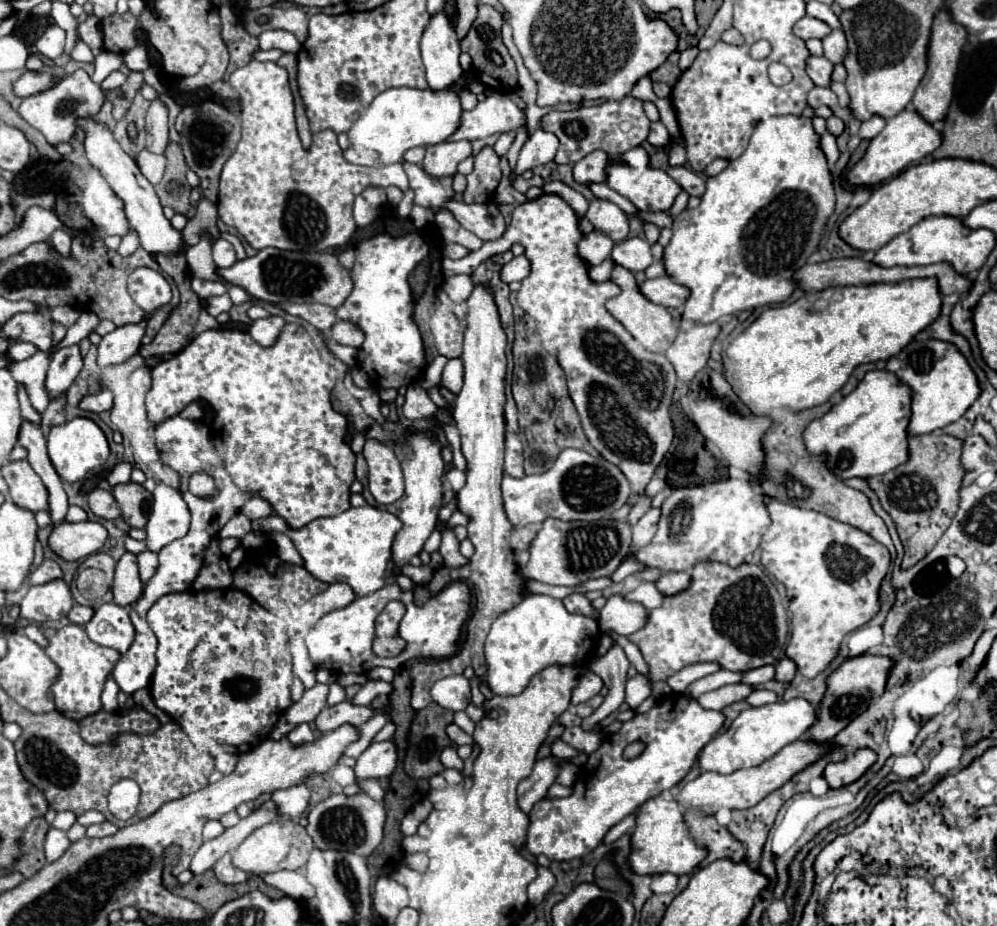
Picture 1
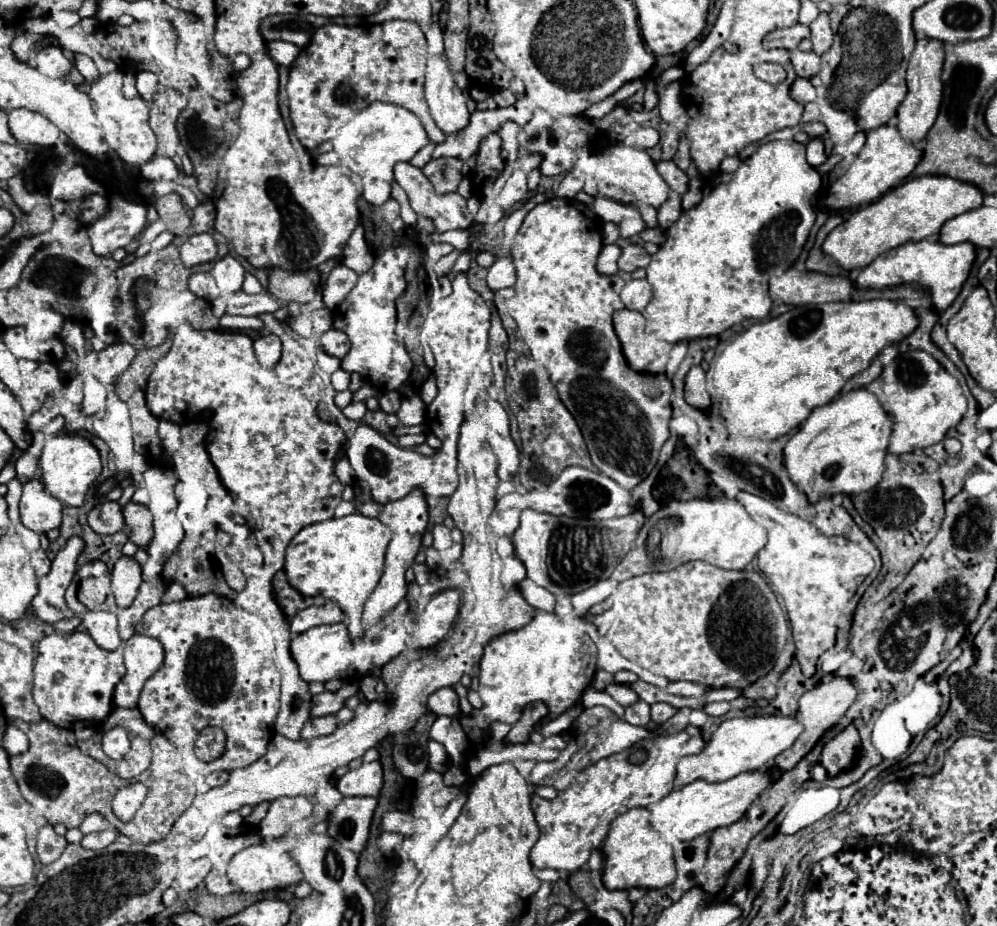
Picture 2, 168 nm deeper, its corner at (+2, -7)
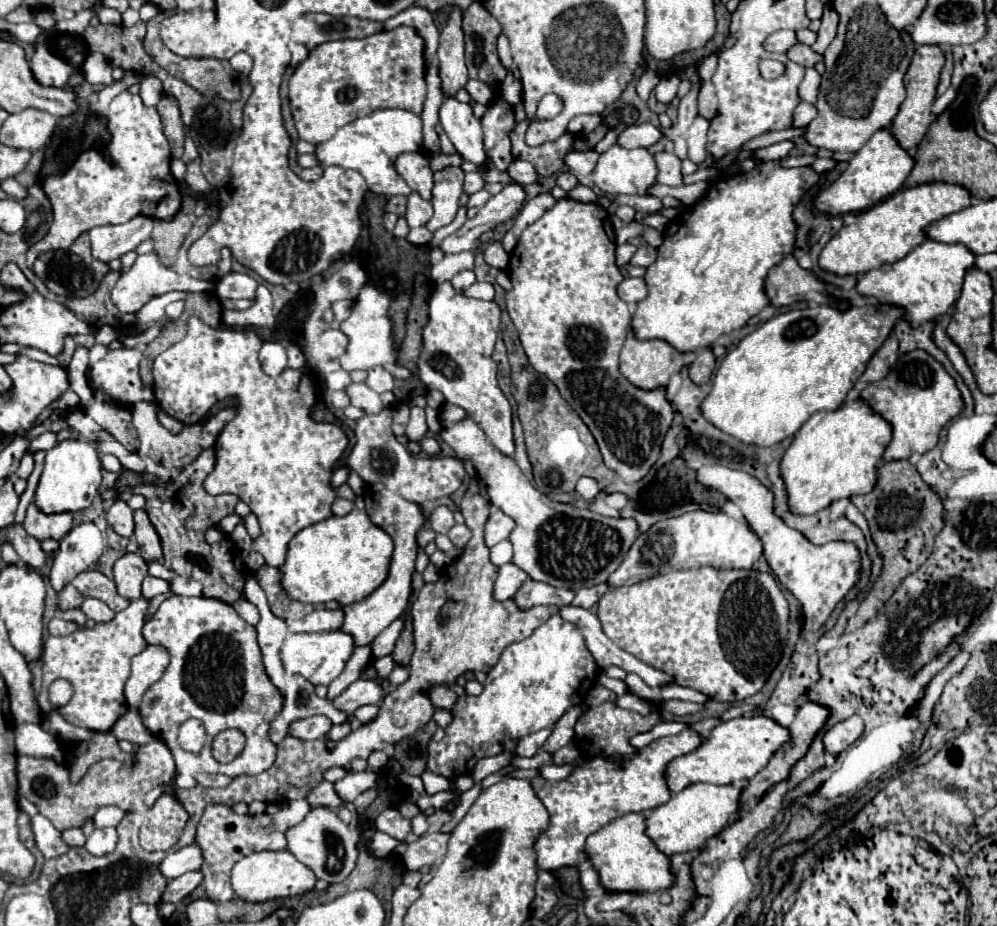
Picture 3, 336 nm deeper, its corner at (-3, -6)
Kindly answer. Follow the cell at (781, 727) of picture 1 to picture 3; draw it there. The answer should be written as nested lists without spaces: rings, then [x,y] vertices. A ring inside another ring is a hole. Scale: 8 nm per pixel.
[[[765,715],[737,717],[731,721],[723,721],[711,731],[711,735],[701,743],[697,751],[681,755],[669,763],[667,767],[669,789],[681,791],[693,783],[743,785],[751,777],[755,777],[769,763],[769,759],[781,749],[781,745],[787,743],[789,739],[791,739],[789,729]]]

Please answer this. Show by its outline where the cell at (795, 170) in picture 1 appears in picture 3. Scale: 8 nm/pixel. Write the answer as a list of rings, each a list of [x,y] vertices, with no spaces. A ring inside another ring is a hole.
[[[779,159],[775,161],[757,161],[755,169],[749,171],[749,173],[735,173],[735,175],[729,175],[725,179],[719,179],[717,183],[713,183],[713,187],[709,189],[709,193],[699,201],[695,203],[693,207],[685,209],[677,219],[673,219],[665,233],[663,233],[663,243],[661,247],[657,249],[657,261],[653,265],[647,267],[647,273],[645,273],[645,281],[647,281],[647,287],[649,287],[649,295],[647,299],[643,299],[639,305],[637,305],[637,311],[633,315],[633,331],[639,339],[665,339],[669,345],[673,345],[677,351],[699,351],[699,349],[705,349],[709,345],[713,345],[721,335],[725,333],[731,333],[735,329],[741,329],[753,315],[757,315],[763,307],[769,305],[769,297],[765,293],[765,277],[769,273],[769,269],[773,269],[777,263],[781,263],[787,255],[793,253],[795,249],[795,235],[797,235],[797,223],[793,219],[793,209],[795,205],[799,203],[799,199],[805,195],[807,187],[809,187],[809,175],[813,175],[813,169],[811,167],[783,167]]]

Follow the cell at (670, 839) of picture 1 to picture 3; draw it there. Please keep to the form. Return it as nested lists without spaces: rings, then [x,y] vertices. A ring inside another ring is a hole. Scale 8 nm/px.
[[[627,813],[617,817],[613,823],[605,825],[601,831],[593,833],[587,843],[585,851],[589,861],[599,871],[601,883],[617,893],[617,891],[661,891],[669,889],[675,883],[675,875],[671,871],[671,859],[655,847],[655,843],[645,833],[645,817],[641,813]]]

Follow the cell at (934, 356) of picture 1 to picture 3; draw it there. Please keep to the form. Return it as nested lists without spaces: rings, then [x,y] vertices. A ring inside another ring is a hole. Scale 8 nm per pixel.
[[[899,359],[897,367],[885,379],[871,383],[861,397],[873,407],[873,411],[893,425],[893,439],[885,449],[883,461],[909,459],[913,453],[931,451],[939,441],[941,429],[965,409],[955,379],[949,375],[945,381],[937,381],[931,367],[921,361],[909,363]]]

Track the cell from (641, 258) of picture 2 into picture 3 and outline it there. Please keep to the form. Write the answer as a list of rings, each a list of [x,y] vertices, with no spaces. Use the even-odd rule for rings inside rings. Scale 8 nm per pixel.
[[[645,245],[645,247],[639,247],[639,249],[637,249],[637,253],[635,253],[635,255],[633,255],[633,259],[631,259],[631,265],[649,267],[655,259],[657,259],[657,249],[655,249],[655,247]]]

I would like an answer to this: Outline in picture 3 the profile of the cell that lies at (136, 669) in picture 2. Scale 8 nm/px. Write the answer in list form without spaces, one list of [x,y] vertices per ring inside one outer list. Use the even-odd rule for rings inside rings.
[[[147,645],[131,659],[131,677],[125,683],[125,699],[129,707],[139,707],[145,691],[161,679],[169,665],[169,651],[161,645]]]

